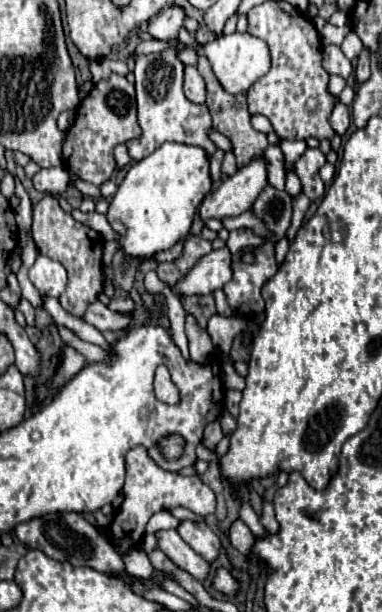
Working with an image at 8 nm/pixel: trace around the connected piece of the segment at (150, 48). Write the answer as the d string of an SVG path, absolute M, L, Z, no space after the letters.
M148 39L148 41L142 41L136 45L134 49L134 57L142 57L142 55L150 55L150 53L158 53L162 49L166 49L168 43L154 43L154 39Z

